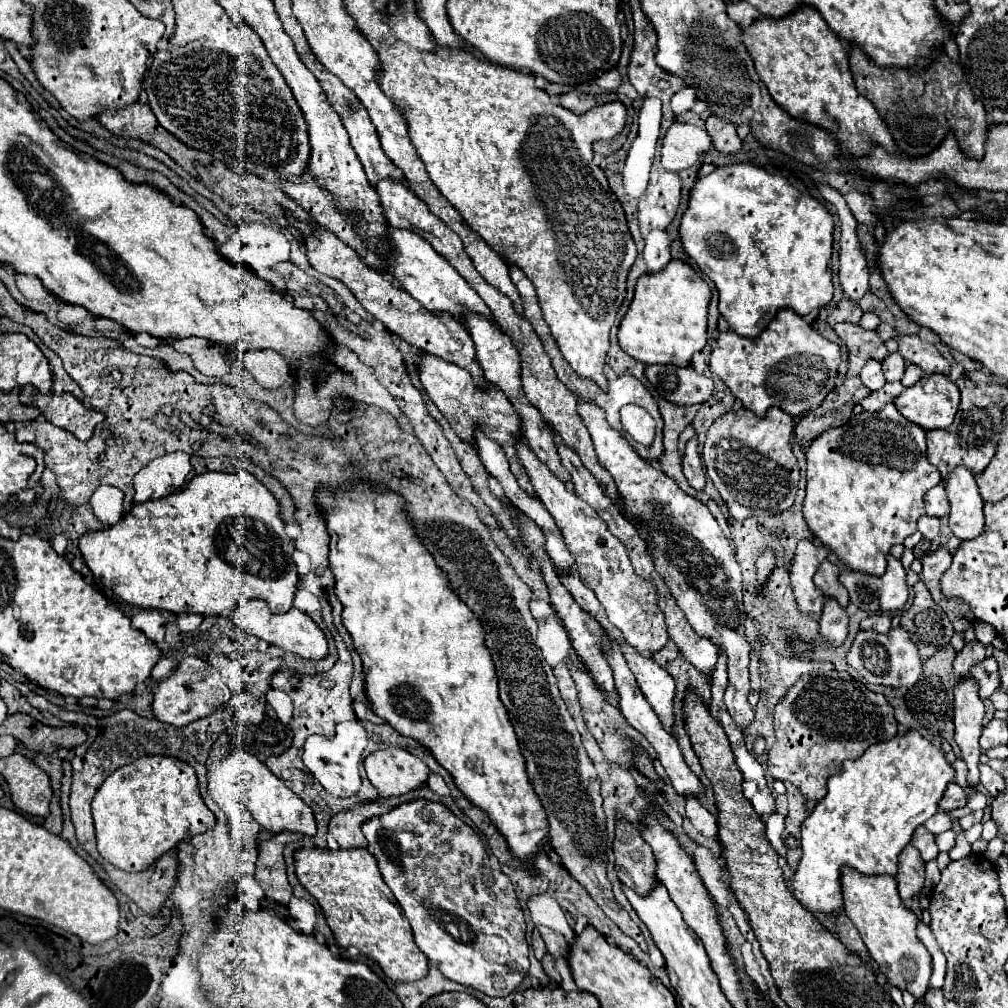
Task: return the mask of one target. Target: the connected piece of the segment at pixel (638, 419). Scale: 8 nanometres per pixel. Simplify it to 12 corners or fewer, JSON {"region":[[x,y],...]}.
{"region":[[637,405],[621,409],[623,428],[633,440],[651,446],[655,421]]}

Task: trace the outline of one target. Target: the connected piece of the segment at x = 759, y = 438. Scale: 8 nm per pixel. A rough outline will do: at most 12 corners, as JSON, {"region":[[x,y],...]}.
{"region":[[739,408],[703,466],[733,518],[793,506],[793,418]]}

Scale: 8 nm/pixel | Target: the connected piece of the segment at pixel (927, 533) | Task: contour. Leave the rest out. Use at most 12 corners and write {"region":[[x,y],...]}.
{"region":[[921,516],[917,530],[929,540],[939,536],[939,518]]}

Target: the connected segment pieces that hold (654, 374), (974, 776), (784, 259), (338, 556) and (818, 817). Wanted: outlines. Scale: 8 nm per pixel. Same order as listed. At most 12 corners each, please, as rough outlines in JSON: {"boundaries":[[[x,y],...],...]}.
{"boundaries":[[[653,364],[645,376],[665,400],[703,404],[713,380],[691,366]],[[975,678],[953,688],[955,742],[979,784],[979,736],[985,716]],[[715,168],[681,242],[745,338],[833,298],[833,218],[783,176]],[[317,494],[369,706],[549,836],[481,624],[397,494]],[[917,730],[829,778],[787,880],[833,930],[839,870],[895,876],[953,764]]]}

